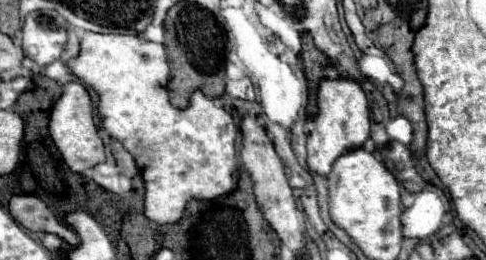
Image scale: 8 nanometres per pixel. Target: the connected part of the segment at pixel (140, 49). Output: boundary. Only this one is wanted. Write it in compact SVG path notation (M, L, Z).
M85 32L85 36L81 38L81 52L77 58L69 60L69 68L71 72L79 78L81 84L85 84L89 90L93 90L97 94L97 114L101 118L101 128L115 140L119 140L123 144L123 148L135 158L139 170L141 170L141 176L145 180L145 200L143 200L143 206L145 206L145 216L157 224L173 224L173 222L179 222L185 214L185 206L187 202L191 200L215 200L219 196L225 196L229 194L233 188L235 188L235 180L233 180L233 172L237 168L237 152L235 152L235 138L237 138L237 126L233 122L233 118L221 108L217 106L217 102L209 96L205 96L201 90L195 90L191 94L191 100L189 100L189 106L187 108L175 108L171 102L169 102L169 96L167 96L167 60L165 60L165 48L163 44L155 44L155 42L149 42L149 40L143 40L139 38L137 34L97 34L97 32Z

